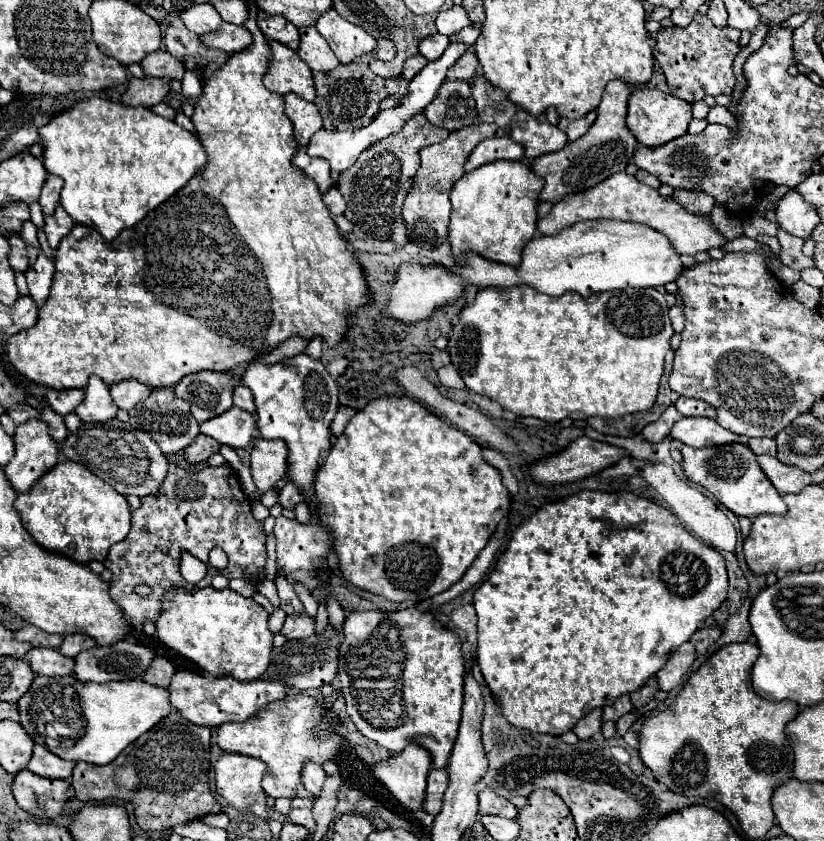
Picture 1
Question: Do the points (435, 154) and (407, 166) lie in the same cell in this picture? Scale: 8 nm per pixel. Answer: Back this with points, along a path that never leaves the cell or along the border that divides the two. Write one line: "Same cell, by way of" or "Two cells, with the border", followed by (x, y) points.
Two cells, with the border (405, 221), (402, 217), (403, 202), (412, 186), (414, 175), (421, 165), (419, 152), (424, 147), (441, 143), (444, 139), (447, 139), (449, 132)

